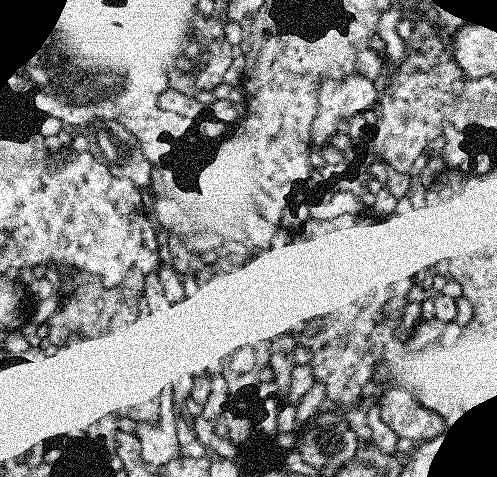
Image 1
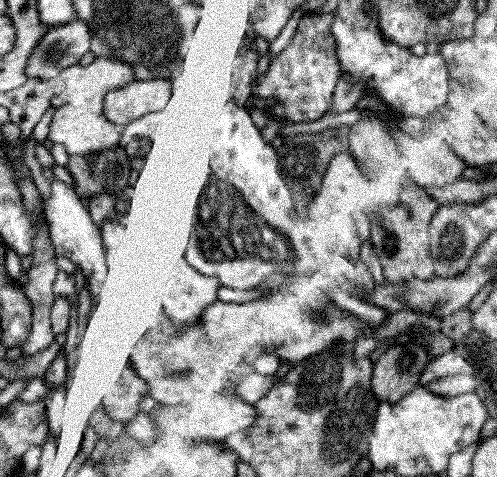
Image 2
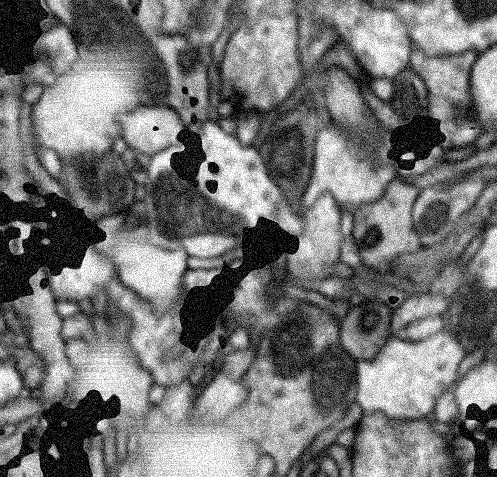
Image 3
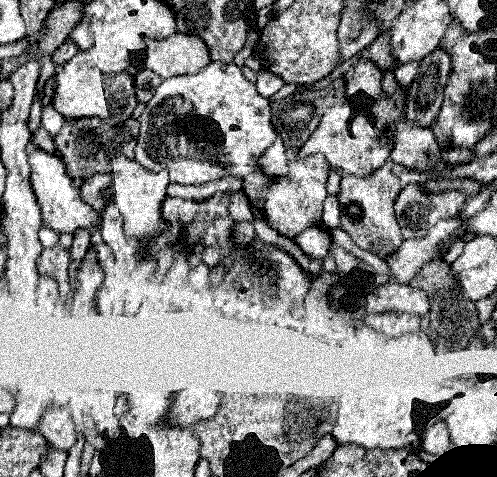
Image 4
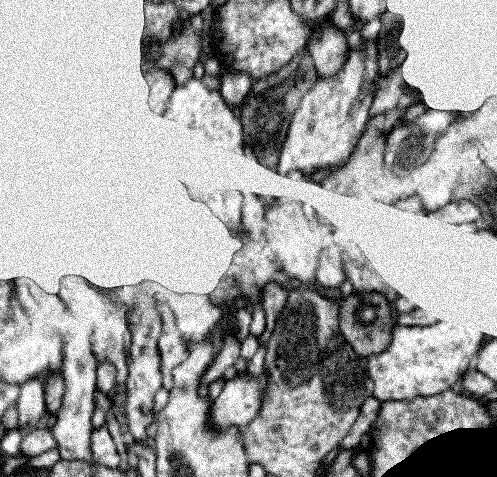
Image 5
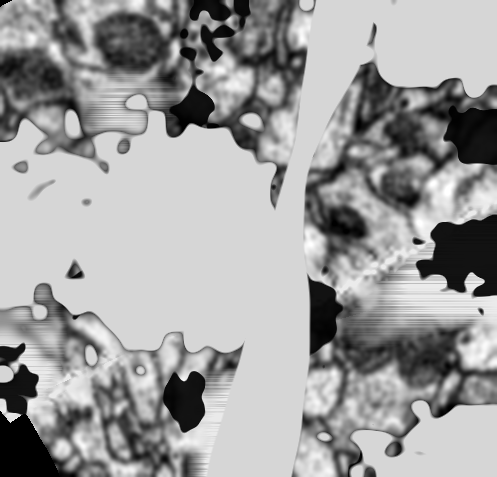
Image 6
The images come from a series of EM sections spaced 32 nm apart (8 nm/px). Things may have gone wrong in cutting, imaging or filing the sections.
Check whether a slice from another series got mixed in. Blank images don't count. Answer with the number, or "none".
1

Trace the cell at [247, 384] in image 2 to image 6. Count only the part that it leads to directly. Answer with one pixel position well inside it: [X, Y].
[325, 353]

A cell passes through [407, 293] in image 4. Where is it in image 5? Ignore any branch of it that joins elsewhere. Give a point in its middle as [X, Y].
[460, 212]

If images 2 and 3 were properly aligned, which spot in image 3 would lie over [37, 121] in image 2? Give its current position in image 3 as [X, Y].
[17, 124]

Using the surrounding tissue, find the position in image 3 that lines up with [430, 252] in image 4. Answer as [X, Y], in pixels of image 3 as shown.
[451, 250]

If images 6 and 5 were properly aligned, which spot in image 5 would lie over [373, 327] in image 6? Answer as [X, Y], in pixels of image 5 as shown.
[301, 339]

